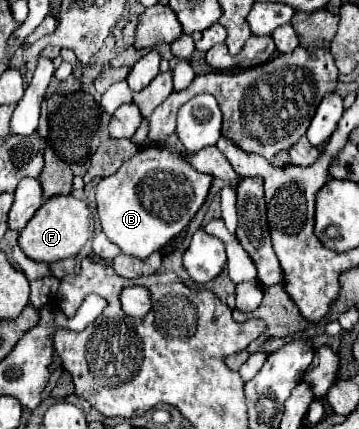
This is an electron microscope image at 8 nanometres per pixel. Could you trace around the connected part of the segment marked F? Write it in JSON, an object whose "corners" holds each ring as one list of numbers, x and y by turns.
{"corners":[[56,195,44,201,44,205,36,211,36,215,20,231,18,245,24,251,24,255,30,257,32,261,44,261,44,263,62,261,78,255,78,251,94,233,92,225,94,225,92,213,82,199,76,199,72,195]]}

